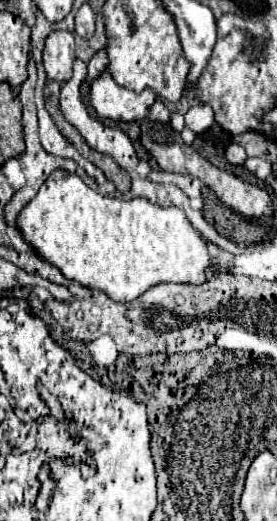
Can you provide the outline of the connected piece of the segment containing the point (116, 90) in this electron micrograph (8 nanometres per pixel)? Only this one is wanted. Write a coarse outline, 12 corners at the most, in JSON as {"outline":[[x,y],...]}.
{"outline":[[109,70],[91,80],[89,102],[103,118],[131,122],[147,116],[155,94],[139,94]]}

